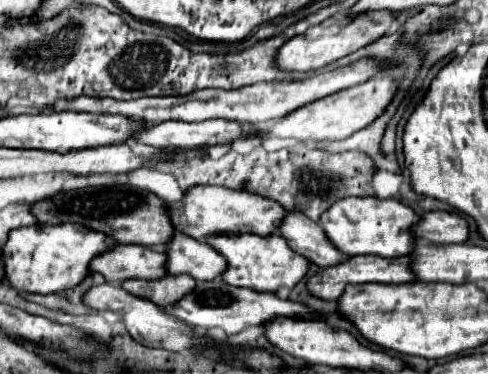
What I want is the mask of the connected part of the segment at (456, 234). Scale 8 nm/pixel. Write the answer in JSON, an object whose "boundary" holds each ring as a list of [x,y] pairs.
{"boundary":[[[428,212],[414,228],[414,234],[434,244],[464,244],[470,238],[470,228],[456,212]]]}

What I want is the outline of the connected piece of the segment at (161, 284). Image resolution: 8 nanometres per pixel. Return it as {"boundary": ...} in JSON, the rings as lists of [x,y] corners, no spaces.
{"boundary":[[[180,274],[180,276],[164,276],[160,280],[126,280],[122,286],[126,292],[134,294],[134,296],[142,296],[152,300],[154,304],[166,308],[166,306],[174,306],[174,302],[178,302],[178,298],[184,298],[186,294],[190,294],[190,290],[194,288],[194,278]]]}

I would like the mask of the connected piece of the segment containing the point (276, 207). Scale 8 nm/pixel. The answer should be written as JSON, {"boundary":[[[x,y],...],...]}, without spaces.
{"boundary":[[[194,186],[186,190],[182,202],[170,204],[170,216],[174,226],[200,240],[202,236],[210,234],[258,234],[258,236],[270,236],[278,232],[278,226],[282,224],[282,218],[286,216],[286,208],[280,202],[272,202],[272,198],[262,198],[260,194],[250,194],[246,190],[230,190],[220,186]]]}

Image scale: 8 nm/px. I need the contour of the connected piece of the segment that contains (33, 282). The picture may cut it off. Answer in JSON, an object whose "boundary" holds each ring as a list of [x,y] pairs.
{"boundary":[[[82,224],[60,226],[26,226],[10,232],[4,246],[6,282],[18,292],[54,294],[78,286],[90,274],[92,258],[112,250],[116,242],[98,230],[88,230]]]}

